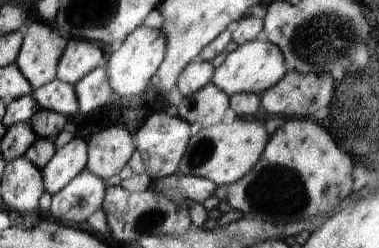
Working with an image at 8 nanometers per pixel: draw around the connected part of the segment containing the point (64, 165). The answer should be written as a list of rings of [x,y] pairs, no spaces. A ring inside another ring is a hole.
[[[76,138],[60,148],[54,159],[43,169],[47,191],[59,194],[69,183],[75,181],[88,167],[88,142]]]

